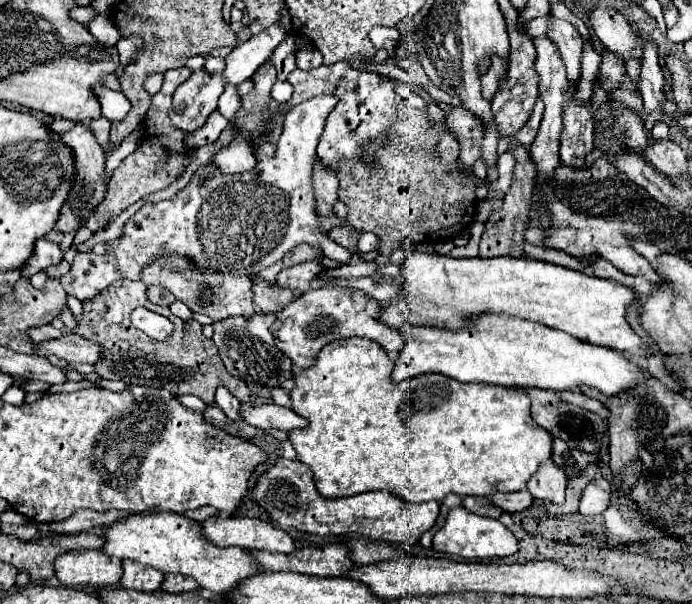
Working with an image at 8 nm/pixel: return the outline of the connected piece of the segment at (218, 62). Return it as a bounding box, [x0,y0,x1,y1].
[205,55,225,75]

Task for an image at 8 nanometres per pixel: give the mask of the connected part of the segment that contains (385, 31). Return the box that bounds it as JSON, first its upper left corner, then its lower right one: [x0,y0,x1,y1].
[369,27,400,51]

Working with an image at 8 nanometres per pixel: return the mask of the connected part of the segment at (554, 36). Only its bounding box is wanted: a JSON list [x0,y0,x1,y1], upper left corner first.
[547,15,583,81]

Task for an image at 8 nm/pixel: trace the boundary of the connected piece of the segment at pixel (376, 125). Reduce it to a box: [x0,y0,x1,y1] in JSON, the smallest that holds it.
[279,61,401,171]

